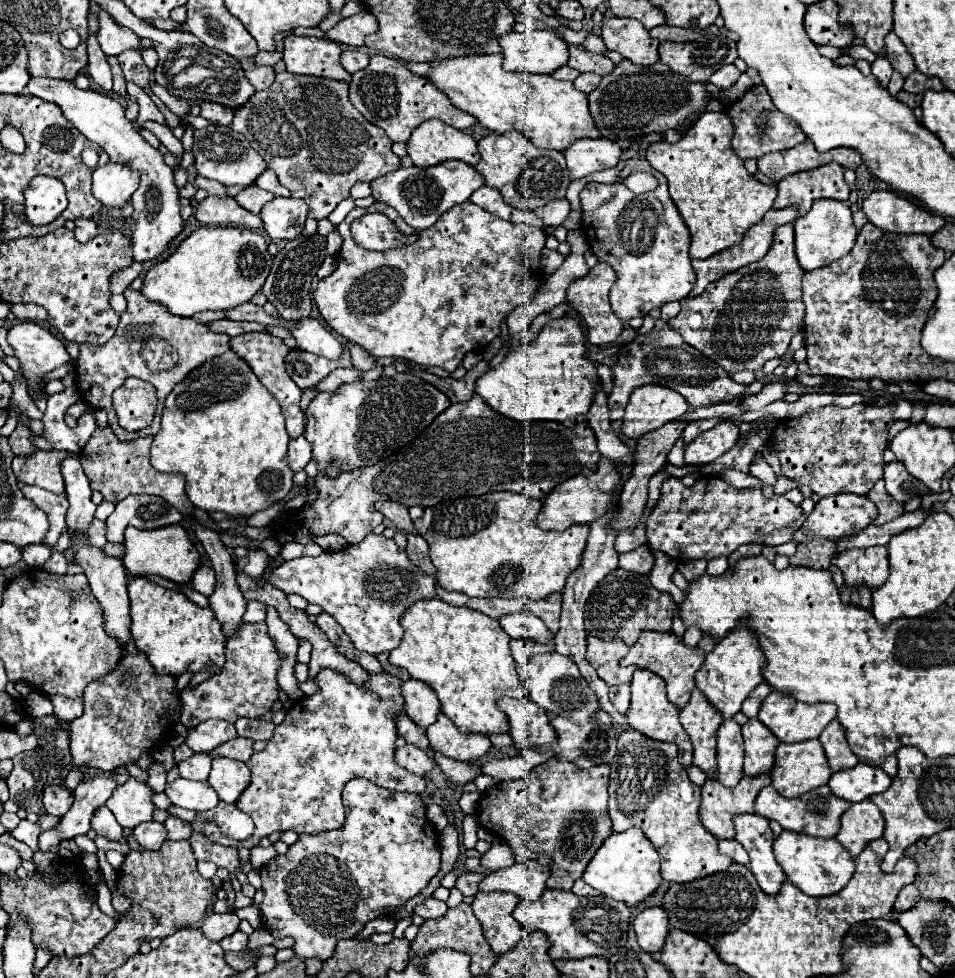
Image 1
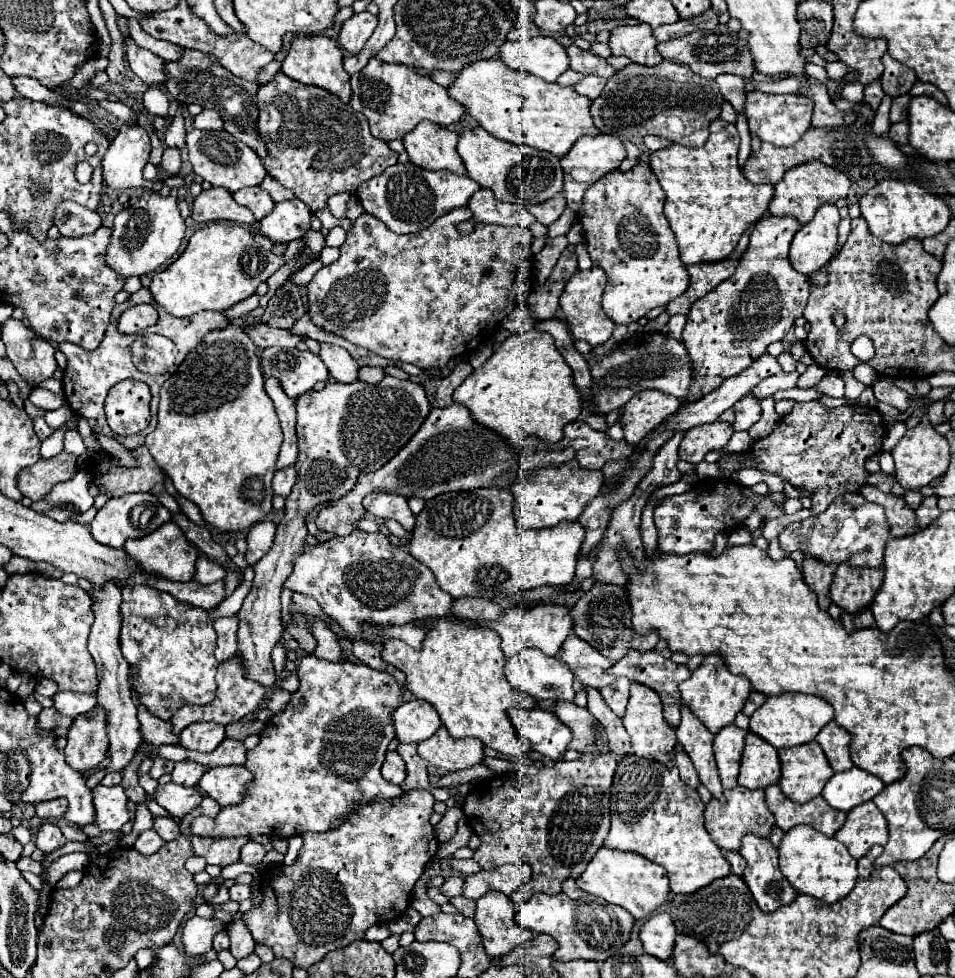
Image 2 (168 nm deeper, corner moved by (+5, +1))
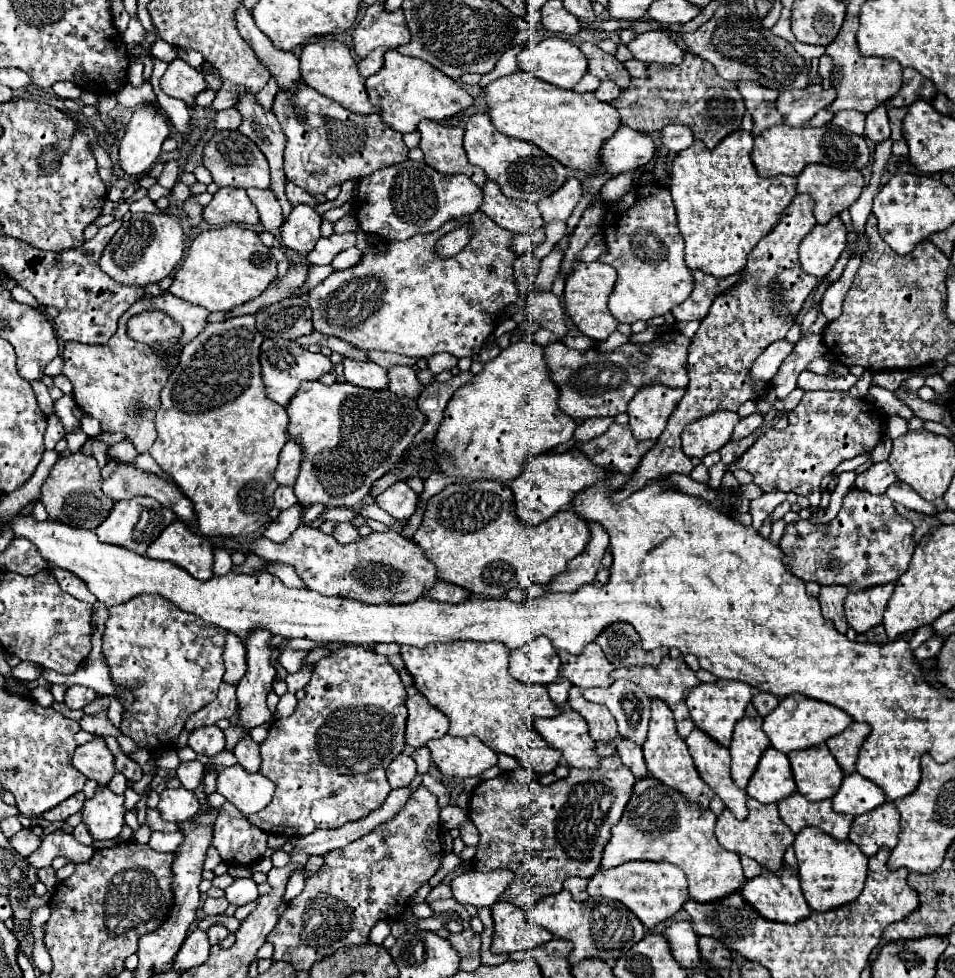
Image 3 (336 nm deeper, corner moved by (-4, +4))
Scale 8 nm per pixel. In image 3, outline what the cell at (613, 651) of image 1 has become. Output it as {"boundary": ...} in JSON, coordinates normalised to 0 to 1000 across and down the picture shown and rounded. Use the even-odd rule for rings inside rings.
{"boundary":[[[623,656],[615,658],[615,663],[606,671],[598,671],[596,667],[585,667],[585,673],[590,677],[587,689],[606,703],[619,703],[619,701],[636,703],[642,699],[638,691],[642,679],[631,671],[631,665]]]}

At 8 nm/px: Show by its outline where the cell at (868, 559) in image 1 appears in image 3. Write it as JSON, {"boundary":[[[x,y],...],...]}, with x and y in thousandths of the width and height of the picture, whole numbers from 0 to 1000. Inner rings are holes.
{"boundary":[[[918,597],[908,605],[887,605],[885,630],[895,646],[908,646],[910,642],[925,636],[925,624],[933,611],[935,597]]]}

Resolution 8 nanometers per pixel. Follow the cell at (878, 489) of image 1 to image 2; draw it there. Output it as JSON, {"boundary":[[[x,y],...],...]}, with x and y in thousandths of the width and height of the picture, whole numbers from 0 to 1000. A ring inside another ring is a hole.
{"boundary":[[[903,498],[901,502],[909,512],[919,514],[928,522],[928,531],[932,535],[934,549],[949,549],[957,547],[963,539],[959,533],[959,525],[947,514],[945,508],[936,508],[932,504],[924,504],[917,498]]]}

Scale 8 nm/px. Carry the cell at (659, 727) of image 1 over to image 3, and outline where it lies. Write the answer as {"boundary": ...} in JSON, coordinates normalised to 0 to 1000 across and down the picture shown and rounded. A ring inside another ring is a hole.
{"boundary":[[[682,716],[680,751],[677,751],[677,757],[673,759],[673,771],[675,771],[675,779],[677,779],[677,785],[680,785],[682,793],[686,793],[692,800],[696,800],[698,804],[711,808],[721,820],[730,820],[734,826],[742,824],[742,820],[747,816],[747,808],[732,793],[732,789],[730,789],[730,785],[726,781],[726,775],[724,775],[724,771],[719,767],[717,757],[707,746],[705,728],[692,716]]]}

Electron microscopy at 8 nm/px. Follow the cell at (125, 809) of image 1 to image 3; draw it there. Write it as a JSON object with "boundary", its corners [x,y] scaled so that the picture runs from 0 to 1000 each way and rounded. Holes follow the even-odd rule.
{"boundary":[[[102,804],[99,814],[87,824],[87,840],[99,859],[118,859],[131,845],[131,814]]]}

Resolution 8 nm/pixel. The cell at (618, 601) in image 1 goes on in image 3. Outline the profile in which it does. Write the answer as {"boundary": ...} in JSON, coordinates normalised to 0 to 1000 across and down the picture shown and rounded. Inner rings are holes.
{"boundary":[[[640,638],[636,640],[623,656],[631,663],[634,671],[644,683],[650,681],[671,681],[671,679],[690,679],[694,671],[701,669],[698,663],[688,663],[688,665],[673,665],[669,648],[661,638]]]}

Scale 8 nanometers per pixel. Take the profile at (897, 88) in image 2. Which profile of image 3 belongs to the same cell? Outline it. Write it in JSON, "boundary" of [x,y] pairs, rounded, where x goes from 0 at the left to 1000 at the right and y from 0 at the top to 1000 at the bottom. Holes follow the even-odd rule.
{"boundary":[[[946,70],[946,86],[937,100],[931,102],[931,108],[952,108],[958,102],[975,102],[981,96],[979,88],[954,70]]]}

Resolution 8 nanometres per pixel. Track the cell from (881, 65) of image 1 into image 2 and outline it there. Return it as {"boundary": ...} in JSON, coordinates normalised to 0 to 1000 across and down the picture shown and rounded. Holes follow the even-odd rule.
{"boundary":[[[919,83],[919,85],[911,85],[911,89],[905,91],[905,101],[903,101],[903,105],[907,105],[907,107],[917,116],[919,107],[924,105],[924,99],[926,99],[926,93],[924,93],[924,89],[921,89],[921,83]]]}

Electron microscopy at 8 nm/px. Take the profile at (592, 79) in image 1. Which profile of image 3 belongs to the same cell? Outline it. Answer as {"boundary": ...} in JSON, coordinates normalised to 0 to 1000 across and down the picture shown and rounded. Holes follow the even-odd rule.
{"boundary":[[[631,82],[629,88],[627,88],[621,96],[623,96],[623,100],[629,102],[629,104],[642,104],[642,102],[648,98],[648,94],[650,94],[650,90],[648,90],[642,82]]]}

